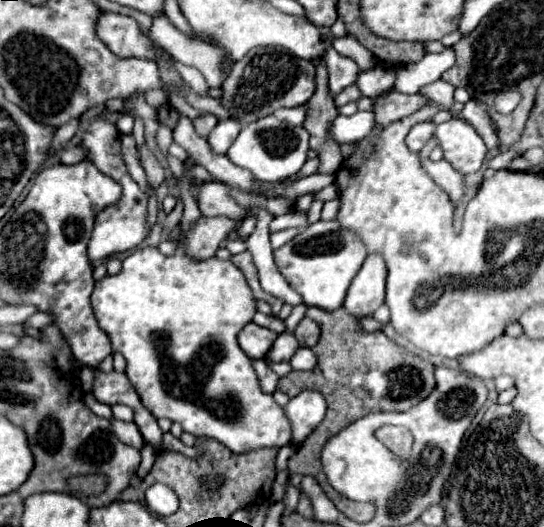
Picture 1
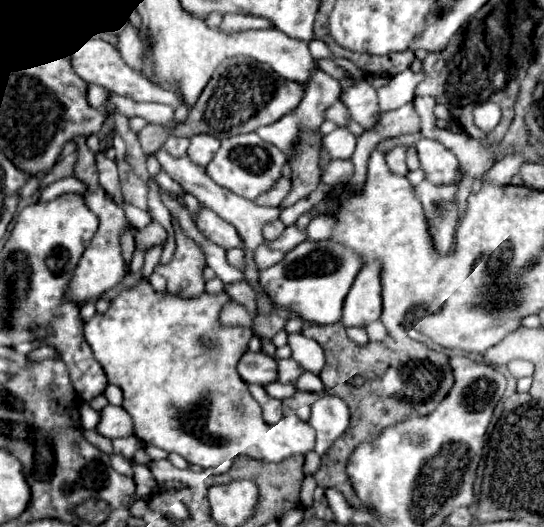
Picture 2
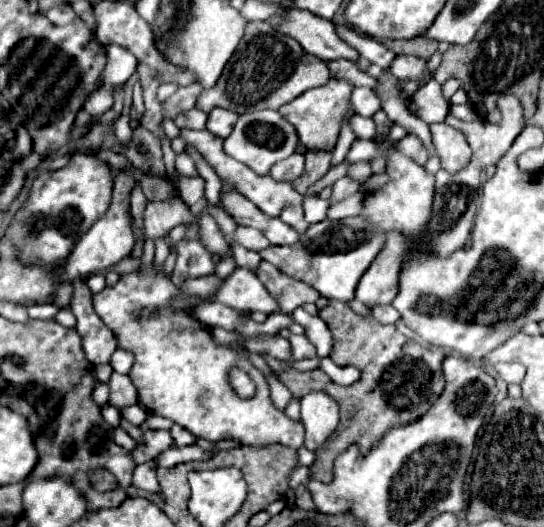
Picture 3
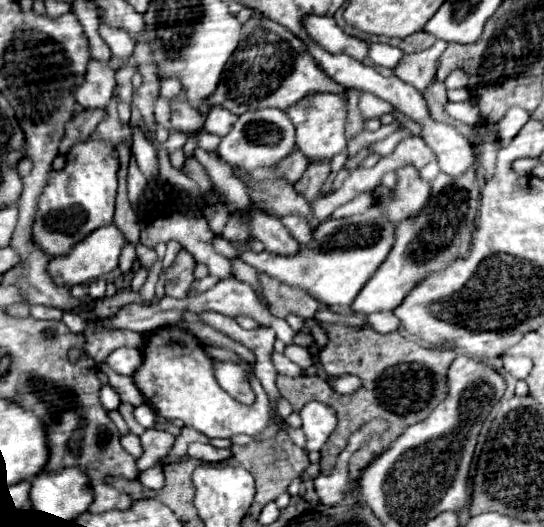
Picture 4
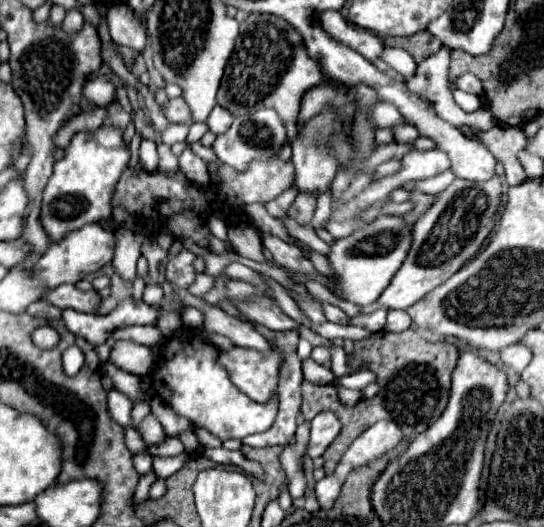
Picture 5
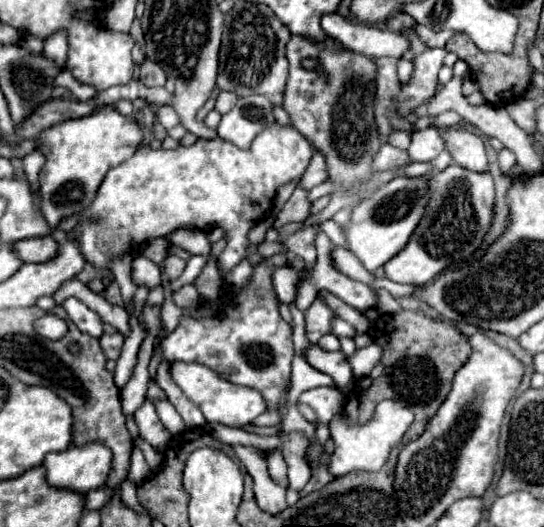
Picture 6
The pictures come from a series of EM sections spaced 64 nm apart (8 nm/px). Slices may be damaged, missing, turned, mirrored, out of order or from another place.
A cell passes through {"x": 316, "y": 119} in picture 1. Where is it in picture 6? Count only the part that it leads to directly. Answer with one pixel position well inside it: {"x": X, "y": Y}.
{"x": 297, "y": 210}

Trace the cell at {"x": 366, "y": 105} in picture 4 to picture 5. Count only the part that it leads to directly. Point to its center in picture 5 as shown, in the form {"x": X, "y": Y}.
{"x": 385, "y": 115}

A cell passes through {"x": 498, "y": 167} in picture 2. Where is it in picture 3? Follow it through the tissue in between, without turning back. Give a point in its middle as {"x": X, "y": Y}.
{"x": 535, "y": 159}

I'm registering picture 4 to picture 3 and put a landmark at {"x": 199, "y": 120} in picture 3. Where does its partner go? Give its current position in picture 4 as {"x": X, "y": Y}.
{"x": 197, "y": 122}

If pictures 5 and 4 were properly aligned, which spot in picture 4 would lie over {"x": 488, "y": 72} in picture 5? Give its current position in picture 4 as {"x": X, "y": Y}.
{"x": 480, "y": 64}

